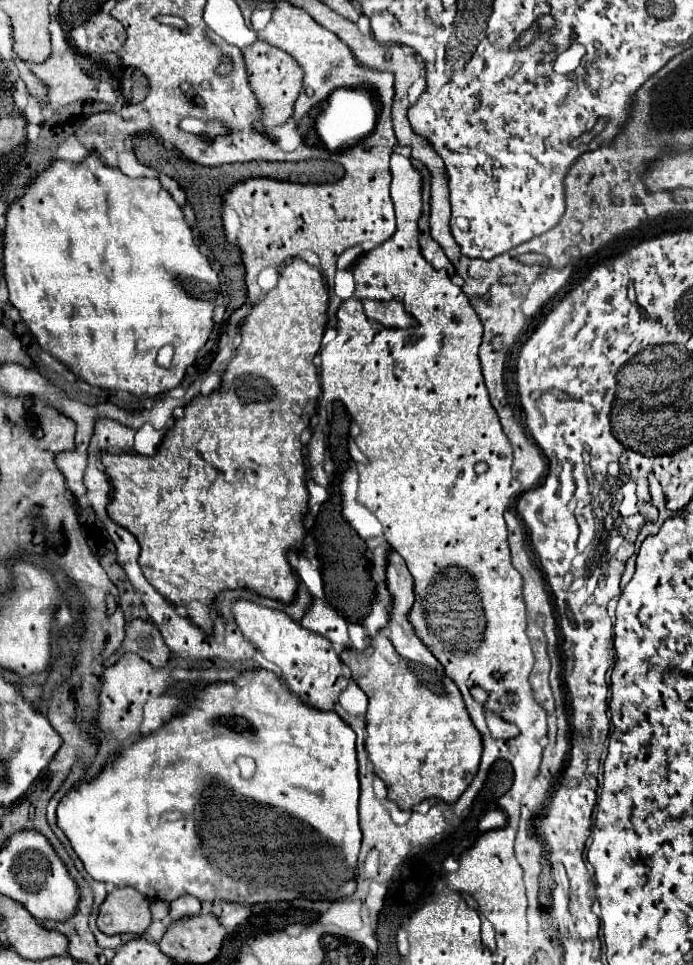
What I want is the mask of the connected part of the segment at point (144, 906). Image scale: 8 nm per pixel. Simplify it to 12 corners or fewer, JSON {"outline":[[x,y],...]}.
{"outline":[[113,888],[99,906],[105,934],[143,934],[149,900]]}

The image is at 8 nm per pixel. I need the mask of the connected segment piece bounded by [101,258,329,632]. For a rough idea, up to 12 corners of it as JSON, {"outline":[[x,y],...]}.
{"outline":[[283,266],[221,386],[153,456],[107,514],[205,632],[291,602],[323,274]]}

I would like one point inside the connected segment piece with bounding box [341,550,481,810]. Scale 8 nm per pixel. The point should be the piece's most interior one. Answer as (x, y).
(421, 742)

